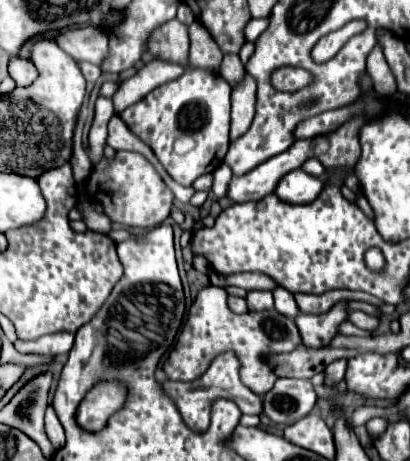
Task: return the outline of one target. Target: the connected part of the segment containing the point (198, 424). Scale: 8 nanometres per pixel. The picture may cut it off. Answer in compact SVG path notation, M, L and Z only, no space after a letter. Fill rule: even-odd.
M224 352L222 356L218 356L210 364L208 372L194 382L170 382L170 380L166 380L160 386L166 392L166 396L172 396L172 402L178 406L182 420L194 432L206 432L206 428L210 424L210 406L216 398L232 400L234 404L238 404L242 414L256 414L256 416L262 414L262 398L240 382L240 376L236 372L236 356L232 352Z

